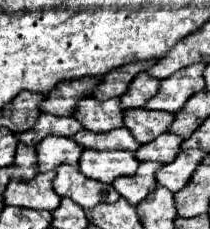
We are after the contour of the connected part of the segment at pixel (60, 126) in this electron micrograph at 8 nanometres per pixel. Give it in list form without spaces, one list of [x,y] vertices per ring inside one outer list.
[[[41,114],[37,124],[31,130],[21,132],[17,138],[27,146],[37,146],[49,134],[53,134],[53,136],[75,136],[75,132],[79,132],[79,130],[83,130],[83,124],[75,116],[61,118],[61,116]]]

